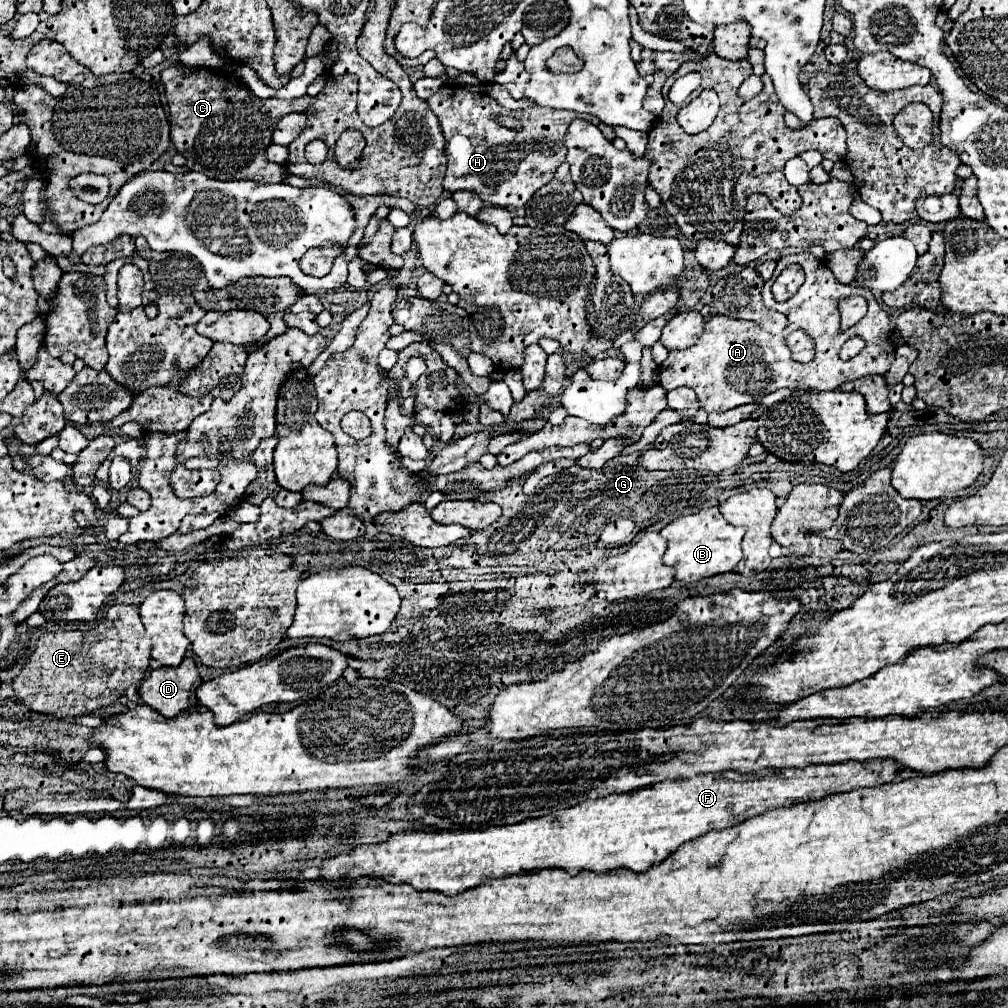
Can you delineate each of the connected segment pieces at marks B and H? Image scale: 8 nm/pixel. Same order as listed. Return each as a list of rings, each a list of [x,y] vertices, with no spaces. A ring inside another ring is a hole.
[[[718,507],[704,509],[700,513],[692,513],[668,523],[660,535],[668,541],[668,549],[664,553],[664,565],[676,569],[676,579],[694,583],[704,577],[714,577],[720,573],[732,571],[742,559],[740,541],[744,537],[744,527],[730,525]]]
[[[446,85],[428,99],[440,119],[446,137],[448,169],[446,191],[474,191],[484,203],[498,207],[524,207],[528,199],[544,187],[566,159],[564,135],[572,123],[572,111],[552,111],[528,107],[508,111],[486,93],[470,93],[460,85]],[[512,115],[522,121],[522,131],[502,127],[494,117]]]

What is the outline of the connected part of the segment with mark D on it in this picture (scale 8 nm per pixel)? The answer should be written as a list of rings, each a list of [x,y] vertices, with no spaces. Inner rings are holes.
[[[186,657],[178,667],[158,667],[138,687],[142,701],[164,717],[176,717],[188,709],[192,685],[198,679],[198,669],[192,657]]]

